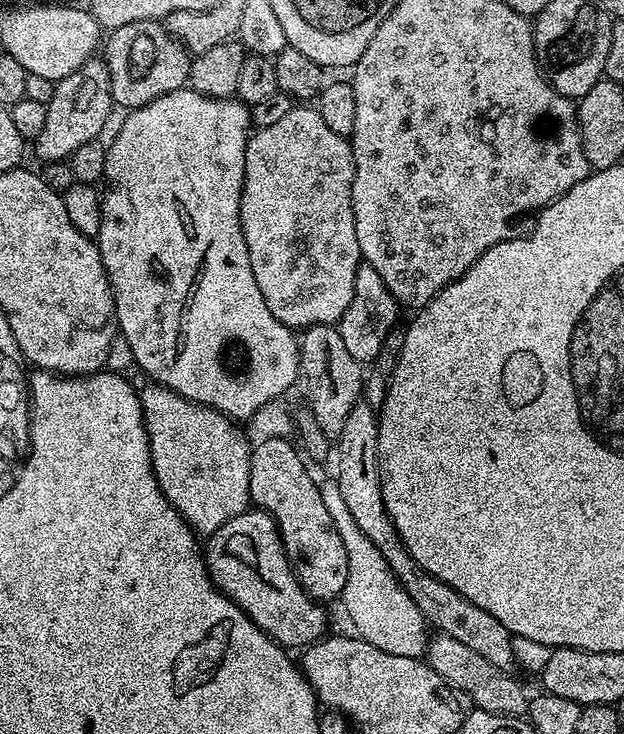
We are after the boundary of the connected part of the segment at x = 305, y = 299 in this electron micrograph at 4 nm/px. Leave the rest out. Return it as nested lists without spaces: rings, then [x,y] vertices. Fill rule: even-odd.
[[[293,106],[288,114],[283,115],[272,126],[256,128],[249,135],[244,163],[244,185],[240,195],[242,234],[246,238],[246,250],[250,254],[250,270],[254,270],[254,280],[258,282],[258,290],[262,290],[262,298],[266,298],[266,306],[270,306],[270,314],[274,314],[274,318],[278,318],[278,322],[282,322],[288,328],[307,330],[316,324],[335,325],[342,318],[342,314],[346,314],[346,306],[350,306],[350,298],[354,298],[354,278],[358,266],[362,263],[352,209],[352,183],[355,169],[351,143],[345,137],[334,134],[334,130],[330,130],[330,126],[322,122],[322,114],[312,106]]]

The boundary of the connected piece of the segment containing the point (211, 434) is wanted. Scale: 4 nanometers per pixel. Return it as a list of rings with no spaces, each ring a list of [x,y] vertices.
[[[155,382],[139,393],[158,486],[197,537],[212,536],[230,518],[249,511],[252,448],[232,417],[195,404]]]

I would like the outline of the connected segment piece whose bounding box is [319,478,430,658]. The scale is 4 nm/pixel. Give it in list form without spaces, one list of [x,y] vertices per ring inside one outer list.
[[[321,479],[319,485],[322,503],[330,518],[334,518],[338,534],[342,534],[342,546],[346,546],[346,586],[338,600],[344,603],[344,612],[349,622],[356,627],[355,635],[370,642],[370,646],[378,646],[378,650],[386,654],[423,657],[430,639],[428,621],[418,606],[414,606],[410,594],[406,594],[396,575],[389,570],[386,558],[382,558],[378,546],[374,546],[374,542],[370,542],[370,538],[358,530],[358,522],[354,522],[354,514],[350,514],[335,479]]]

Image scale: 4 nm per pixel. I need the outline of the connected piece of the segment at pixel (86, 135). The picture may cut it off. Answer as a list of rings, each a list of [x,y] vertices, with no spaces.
[[[93,58],[78,66],[74,74],[55,81],[54,94],[47,106],[46,126],[42,126],[42,134],[34,142],[36,156],[40,162],[64,162],[78,146],[86,146],[86,142],[101,135],[100,131],[108,124],[108,115],[114,111],[107,63]]]

